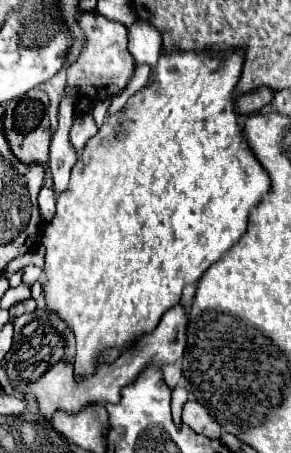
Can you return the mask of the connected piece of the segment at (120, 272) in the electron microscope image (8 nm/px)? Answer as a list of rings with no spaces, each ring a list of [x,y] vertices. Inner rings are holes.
[[[237,49],[229,55],[195,55],[195,53],[169,53],[161,55],[157,69],[153,71],[153,81],[137,91],[127,105],[115,113],[113,117],[107,117],[103,127],[97,131],[93,139],[85,145],[81,155],[77,157],[75,167],[71,169],[71,181],[67,191],[63,191],[57,197],[57,213],[47,223],[45,235],[43,235],[43,245],[45,245],[45,281],[43,285],[43,295],[45,295],[45,309],[53,311],[75,335],[77,339],[77,355],[75,355],[75,379],[85,381],[95,375],[97,365],[103,361],[105,351],[117,349],[119,353],[133,349],[143,335],[151,333],[153,327],[159,325],[161,317],[173,309],[181,295],[183,289],[191,283],[197,283],[201,275],[219,259],[225,257],[225,253],[239,241],[239,237],[247,229],[247,217],[249,211],[261,201],[261,197],[269,191],[269,177],[265,169],[257,163],[253,153],[249,151],[245,139],[241,137],[241,125],[239,117],[233,111],[233,89],[239,81],[241,75],[241,65],[243,65],[243,51]]]

